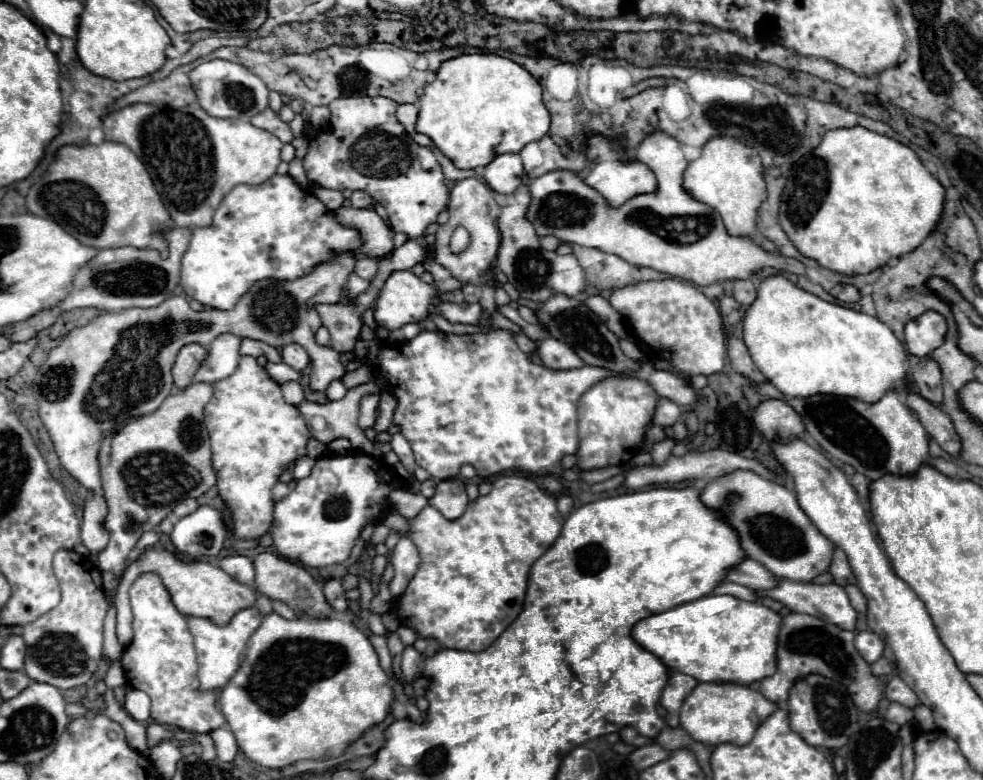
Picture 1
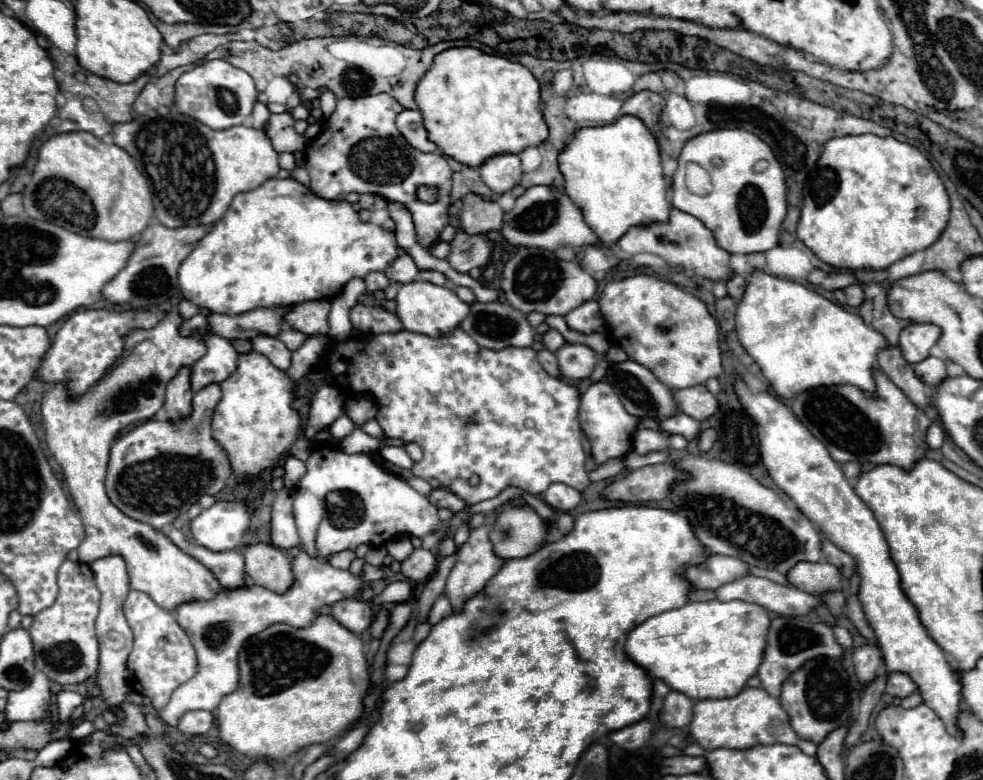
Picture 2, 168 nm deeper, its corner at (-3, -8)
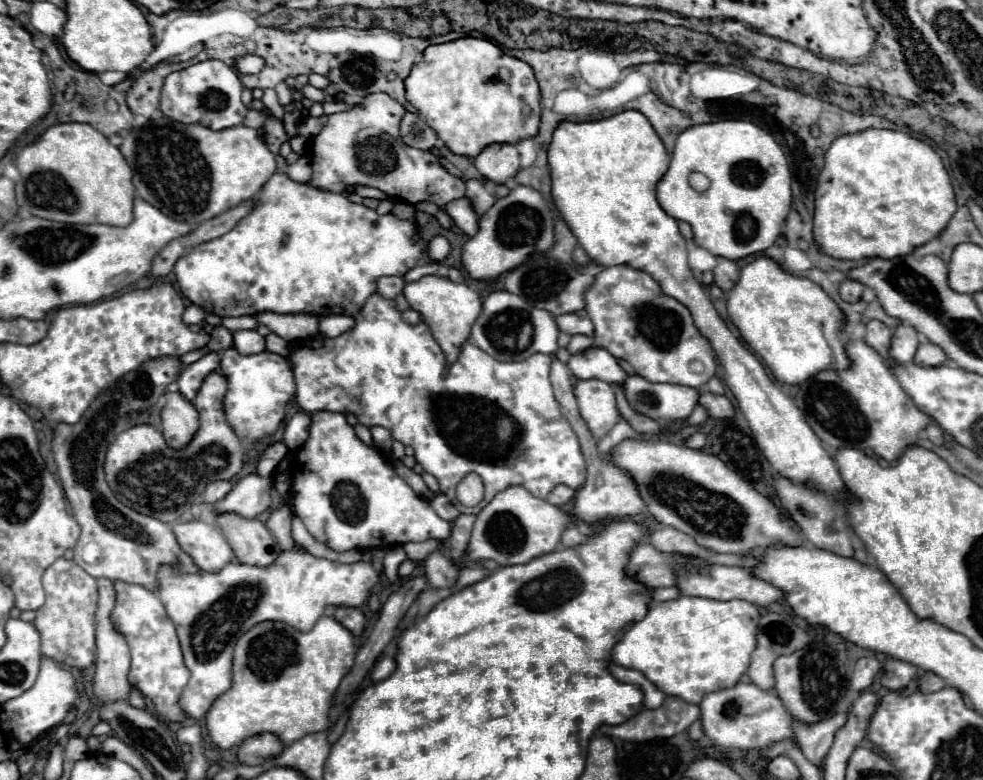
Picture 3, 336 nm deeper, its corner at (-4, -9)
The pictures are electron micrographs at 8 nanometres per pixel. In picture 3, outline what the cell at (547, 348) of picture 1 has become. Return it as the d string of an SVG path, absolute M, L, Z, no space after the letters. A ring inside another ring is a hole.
M598 347L572 355L568 361L568 369L576 379L600 379L620 387L628 377L628 373L620 367L618 359L610 355L606 349L598 349Z

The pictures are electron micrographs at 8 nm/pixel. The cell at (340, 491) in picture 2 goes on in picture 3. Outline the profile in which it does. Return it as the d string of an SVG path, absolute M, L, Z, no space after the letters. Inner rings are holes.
M310 413L308 439L296 453L290 473L294 515L302 519L314 539L334 551L384 549L408 541L430 537L444 541L450 537L450 523L434 513L430 501L412 491L376 447L356 437L354 427L342 413Z

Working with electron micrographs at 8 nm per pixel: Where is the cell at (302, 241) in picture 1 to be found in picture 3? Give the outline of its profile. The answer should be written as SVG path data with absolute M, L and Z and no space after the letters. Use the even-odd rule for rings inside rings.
M276 171L268 183L264 185L262 195L256 199L256 205L252 209L250 215L246 215L232 231L228 231L226 235L200 243L198 247L190 249L186 255L182 255L176 265L174 265L174 275L178 279L180 291L184 297L188 297L194 305L200 305L202 309L206 309L208 313L214 313L218 317L240 317L240 315L254 315L260 311L274 311L274 313L310 313L316 317L326 317L326 315L354 315L358 313L358 309L364 305L364 301L376 291L376 279L384 277L384 275L398 275L404 277L412 267L416 267L418 259L422 257L426 243L422 239L414 239L416 233L416 223L408 221L408 219L400 219L392 213L388 215L378 215L374 209L368 209L364 205L352 203L348 201L344 195L340 193L330 193L318 187L312 187L310 183L296 183L292 179L288 179L286 173Z

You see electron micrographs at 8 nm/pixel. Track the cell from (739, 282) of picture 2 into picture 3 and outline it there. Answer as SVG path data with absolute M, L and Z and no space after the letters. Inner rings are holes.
M718 257L718 265L714 267L714 283L722 289L722 291L730 291L736 281L738 281L738 275L740 275L740 269L734 261L730 259L724 259L724 257Z

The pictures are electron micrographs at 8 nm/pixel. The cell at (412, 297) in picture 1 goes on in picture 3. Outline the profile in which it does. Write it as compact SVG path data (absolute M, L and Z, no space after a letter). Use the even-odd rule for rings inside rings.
M426 275L414 283L404 287L404 297L408 299L410 307L422 315L422 319L430 325L434 339L446 353L448 361L456 361L460 355L460 347L468 341L470 329L482 311L480 295L466 283L450 281L448 277Z

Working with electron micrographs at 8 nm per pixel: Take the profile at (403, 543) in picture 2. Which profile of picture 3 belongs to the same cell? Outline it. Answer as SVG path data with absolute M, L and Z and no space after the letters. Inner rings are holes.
M426 539L426 541L420 541L420 543L406 543L404 545L404 551L408 555L408 559L412 561L424 561L430 553L434 553L438 549L438 539Z

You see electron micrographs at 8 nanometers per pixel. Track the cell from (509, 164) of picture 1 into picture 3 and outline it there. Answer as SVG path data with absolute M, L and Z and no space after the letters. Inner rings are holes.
M488 145L472 161L486 179L498 185L520 171L520 155L516 151L516 145Z

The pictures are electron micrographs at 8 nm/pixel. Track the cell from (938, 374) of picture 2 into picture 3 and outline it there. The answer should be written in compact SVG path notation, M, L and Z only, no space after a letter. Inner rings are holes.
M922 343L914 355L916 365L934 367L934 365L942 365L944 361L946 361L946 353L934 343Z

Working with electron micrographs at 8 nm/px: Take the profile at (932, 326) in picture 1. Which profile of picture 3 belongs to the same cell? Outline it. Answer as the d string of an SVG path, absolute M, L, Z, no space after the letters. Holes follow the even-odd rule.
M898 325L892 333L892 343L890 343L890 357L896 363L910 363L914 359L914 353L920 345L918 331L910 325Z

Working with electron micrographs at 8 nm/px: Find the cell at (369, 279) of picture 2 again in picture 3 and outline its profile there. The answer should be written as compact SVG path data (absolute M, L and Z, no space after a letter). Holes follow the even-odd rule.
M380 277L378 279L378 293L386 299L394 299L402 293L406 281L402 277Z

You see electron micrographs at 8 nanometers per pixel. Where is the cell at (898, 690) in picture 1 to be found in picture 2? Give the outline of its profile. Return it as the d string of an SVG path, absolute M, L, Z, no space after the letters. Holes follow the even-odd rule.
M901 672L889 674L887 680L887 694L891 694L893 698L907 698L917 690L917 686L913 684L913 680Z

